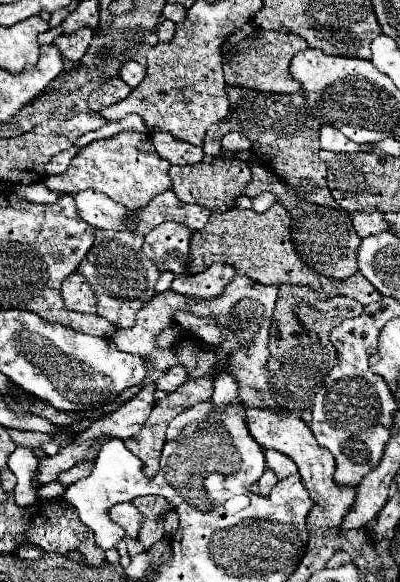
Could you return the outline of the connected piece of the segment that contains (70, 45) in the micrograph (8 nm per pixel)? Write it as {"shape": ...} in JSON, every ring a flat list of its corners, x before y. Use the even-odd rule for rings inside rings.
{"shape":[[79,29,73,35,61,35,53,41,53,45,59,49,61,57,67,61,79,61,89,47,89,41,93,37,91,29]]}

